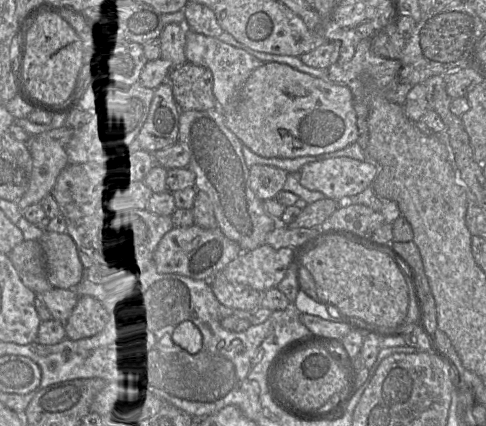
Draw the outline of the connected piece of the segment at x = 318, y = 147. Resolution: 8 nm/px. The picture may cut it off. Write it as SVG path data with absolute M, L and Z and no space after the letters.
M264 62L255 69L223 115L226 127L239 141L264 158L330 153L355 143L359 136L353 95L347 86L278 62Z

